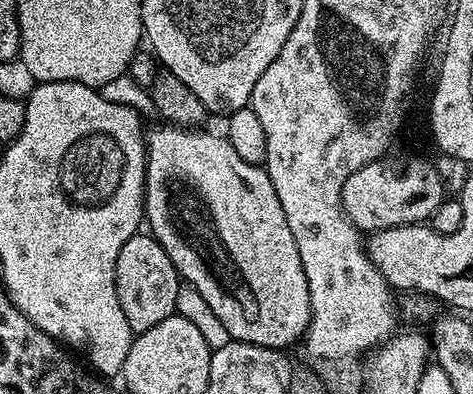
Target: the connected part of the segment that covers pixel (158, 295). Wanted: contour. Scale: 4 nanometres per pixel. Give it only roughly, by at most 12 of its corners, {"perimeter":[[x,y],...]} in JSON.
{"perimeter":[[152,234],[123,242],[115,294],[135,334],[175,315],[182,286]]}

